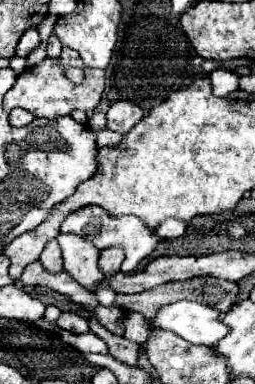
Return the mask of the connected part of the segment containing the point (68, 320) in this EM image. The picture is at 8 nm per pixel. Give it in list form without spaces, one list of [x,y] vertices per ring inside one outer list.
[[[64,312],[56,322],[62,330],[70,330],[70,332],[76,332],[76,334],[84,334],[84,332],[90,330],[88,320],[84,320],[78,314],[72,314],[72,312]]]

